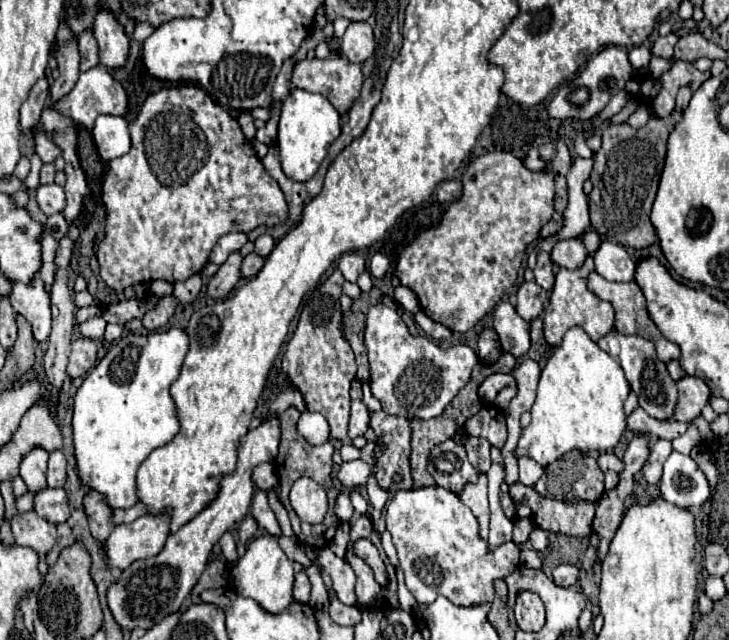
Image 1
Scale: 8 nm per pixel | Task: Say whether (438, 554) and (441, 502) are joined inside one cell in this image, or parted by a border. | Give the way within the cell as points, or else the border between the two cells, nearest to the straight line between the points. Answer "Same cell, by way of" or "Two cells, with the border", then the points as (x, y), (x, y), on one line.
Same cell, by way of (436, 530)

